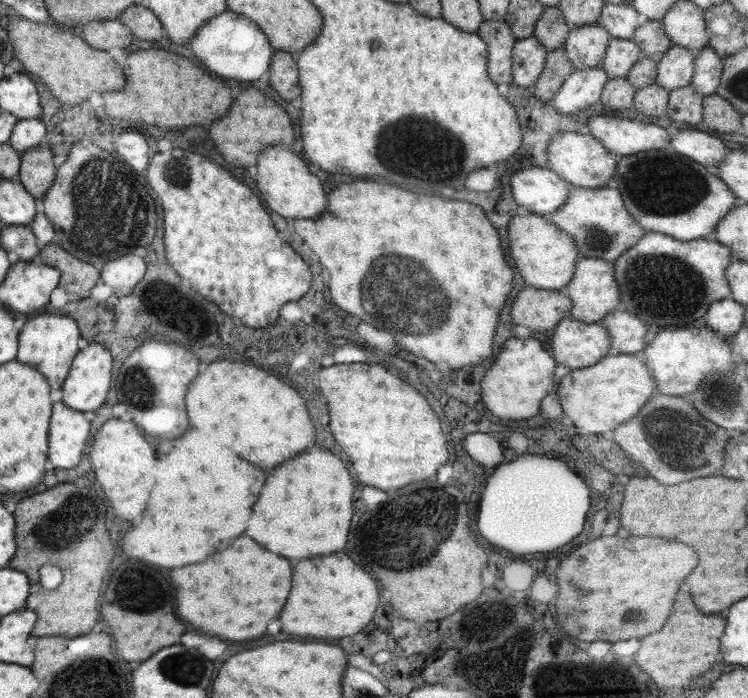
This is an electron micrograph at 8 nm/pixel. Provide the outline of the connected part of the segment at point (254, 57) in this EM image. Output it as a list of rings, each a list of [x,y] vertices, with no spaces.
[[[225,10],[213,18],[207,19],[195,36],[186,45],[191,52],[217,76],[235,78],[235,80],[257,80],[267,72],[274,53],[263,32],[247,18],[231,14]]]

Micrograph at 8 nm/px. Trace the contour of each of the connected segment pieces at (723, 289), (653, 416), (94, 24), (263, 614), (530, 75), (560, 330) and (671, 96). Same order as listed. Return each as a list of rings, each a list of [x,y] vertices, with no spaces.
[[[646,231],[633,247],[623,252],[613,262],[613,278],[619,286],[619,298],[627,312],[631,312],[637,320],[645,326],[673,326],[673,328],[691,328],[704,326],[704,322],[697,322],[703,318],[707,307],[713,301],[729,298],[729,284],[725,280],[725,269],[732,261],[731,250],[711,238],[701,238],[690,241],[679,241],[665,234]]]
[[[653,392],[643,408],[639,409],[633,418],[619,424],[608,436],[613,444],[619,446],[619,449],[623,450],[632,461],[638,462],[649,476],[661,485],[673,486],[683,480],[719,474],[721,465],[723,465],[723,453],[729,442],[728,432],[725,429],[709,420],[703,420],[703,416],[695,412],[691,404],[685,404],[681,398],[683,397]]]
[[[87,20],[81,26],[80,37],[92,48],[107,51],[131,45],[132,34],[118,20]]]
[[[241,536],[227,550],[209,556],[201,564],[171,570],[171,580],[177,588],[177,614],[185,622],[189,622],[193,630],[221,640],[247,640],[261,636],[265,632],[265,626],[275,620],[279,610],[283,608],[283,602],[289,594],[291,566],[287,560],[265,552],[253,540]]]
[[[535,37],[516,40],[511,55],[512,85],[531,88],[543,70],[545,59],[546,50]]]
[[[567,317],[551,330],[551,356],[556,364],[570,370],[593,366],[607,354],[611,336],[598,323],[585,323]]]
[[[690,84],[668,91],[667,116],[671,120],[699,124],[702,121],[702,97]]]

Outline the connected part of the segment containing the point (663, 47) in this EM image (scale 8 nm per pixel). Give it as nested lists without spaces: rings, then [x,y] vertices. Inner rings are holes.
[[[642,20],[633,33],[632,41],[640,48],[641,57],[645,56],[656,62],[671,45],[660,21]]]

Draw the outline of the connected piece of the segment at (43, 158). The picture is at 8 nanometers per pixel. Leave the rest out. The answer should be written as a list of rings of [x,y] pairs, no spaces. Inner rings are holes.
[[[45,143],[20,154],[18,180],[33,199],[43,199],[53,184],[56,168],[51,158],[51,151]]]

